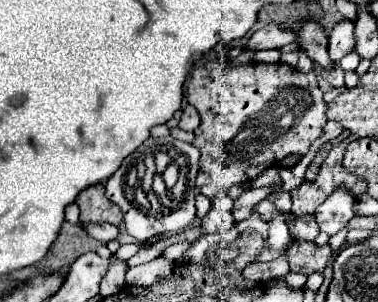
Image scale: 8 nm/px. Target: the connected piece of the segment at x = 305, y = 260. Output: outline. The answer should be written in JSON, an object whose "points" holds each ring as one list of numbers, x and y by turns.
{"points":[[296,241,292,247,284,251,290,263,290,271,310,275,314,271,322,271,326,261,332,257,330,247,316,247,310,241]]}

